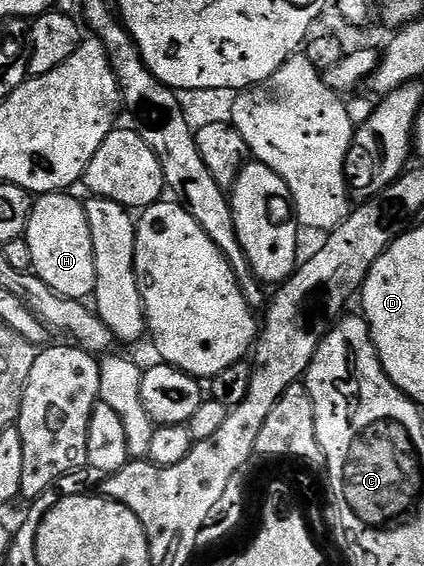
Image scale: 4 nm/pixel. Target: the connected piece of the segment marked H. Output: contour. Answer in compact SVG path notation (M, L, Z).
M53 193L39 196L32 204L26 238L30 245L32 270L38 277L42 277L42 281L46 281L46 285L50 285L50 289L54 289L57 295L67 299L84 301L95 292L94 249L90 237L90 225L86 221L84 203L81 200L76 200L72 193Z

